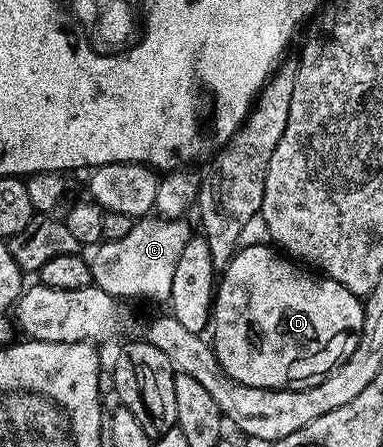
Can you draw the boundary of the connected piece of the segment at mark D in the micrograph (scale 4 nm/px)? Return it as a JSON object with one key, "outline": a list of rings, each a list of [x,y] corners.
{"outline":[[[271,244],[246,245],[222,270],[214,293],[211,320],[214,322],[214,329],[216,325],[216,358],[227,373],[235,376],[238,383],[263,389],[296,387],[331,373],[358,347],[364,326],[361,298],[346,291],[342,283],[301,267]]]}

